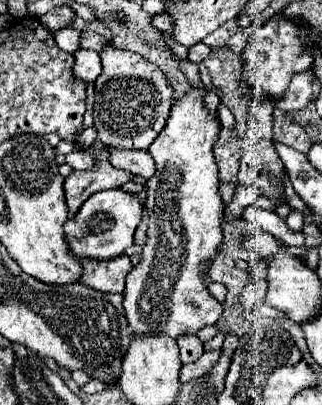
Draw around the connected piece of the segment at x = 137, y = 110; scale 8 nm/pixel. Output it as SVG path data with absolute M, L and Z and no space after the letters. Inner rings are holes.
M107 45L101 51L103 73L95 81L95 127L99 141L113 149L149 149L153 139L163 131L169 109L173 87L167 75L153 63L147 63L139 53L115 49Z

